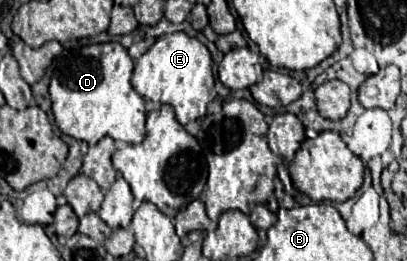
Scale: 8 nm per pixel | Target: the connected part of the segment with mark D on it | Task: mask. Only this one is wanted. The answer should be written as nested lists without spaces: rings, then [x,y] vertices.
[[[98,43],[80,49],[66,49],[64,55],[58,57],[58,65],[49,84],[52,111],[60,131],[78,141],[86,141],[90,145],[96,145],[106,135],[124,143],[142,143],[146,135],[144,129],[146,109],[144,109],[144,99],[130,85],[132,69],[134,69],[134,61],[130,59],[128,51],[120,43]]]

